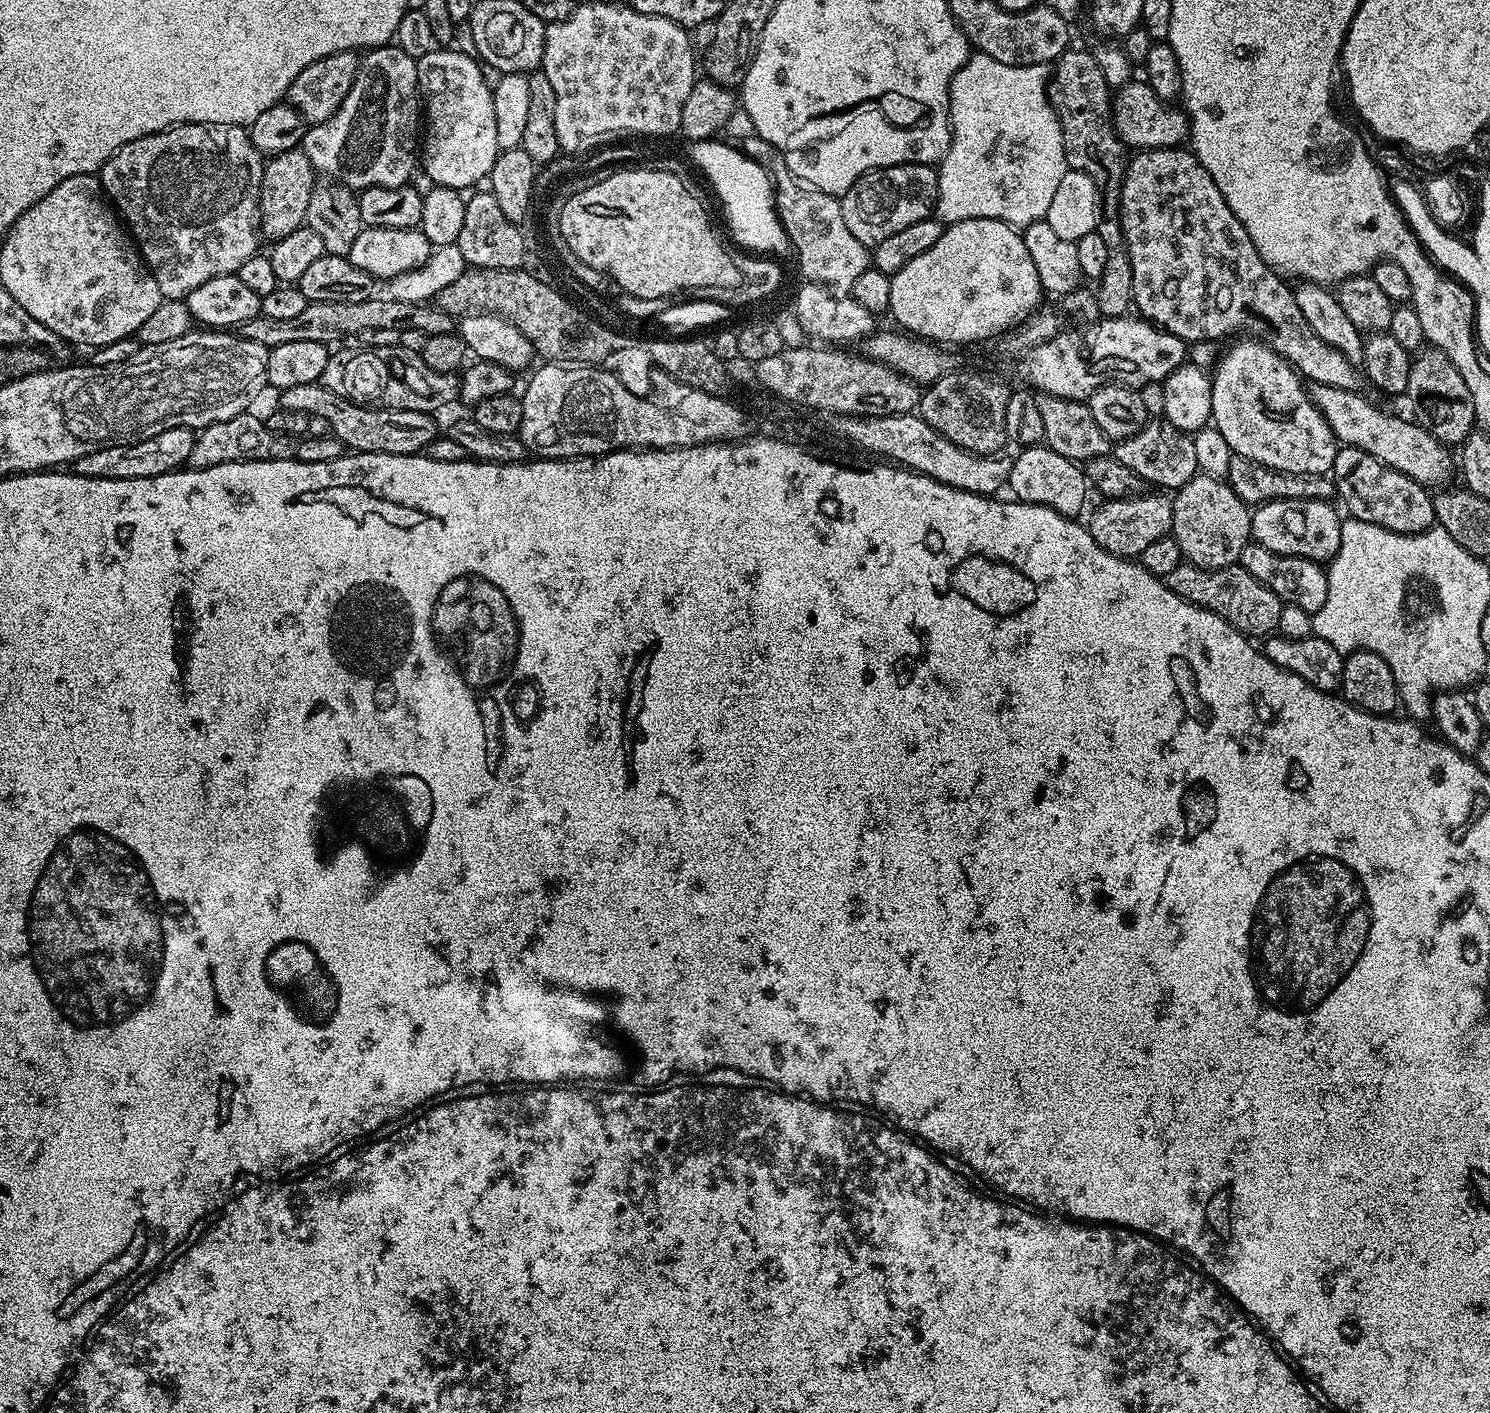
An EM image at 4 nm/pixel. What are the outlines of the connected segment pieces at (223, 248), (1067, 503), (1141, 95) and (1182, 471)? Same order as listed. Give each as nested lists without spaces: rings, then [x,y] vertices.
[[[174,124],[161,132],[143,136],[134,142],[126,142],[100,167],[98,175],[104,195],[126,225],[146,267],[152,272],[154,282],[158,282],[158,290],[163,299],[184,300],[190,290],[202,286],[202,282],[210,282],[210,278],[233,275],[242,266],[242,262],[246,262],[246,258],[257,255],[256,232],[258,236],[260,187],[265,163],[265,157],[254,146],[251,135],[239,124]]]
[[[1028,446],[1017,452],[1020,453],[1012,460],[1007,483],[1012,488],[1011,495],[1025,504],[1041,504],[1063,516],[1079,517],[1079,512],[1086,508],[1090,489],[1083,467],[1070,458],[1062,458],[1062,454],[1054,454],[1047,446]]]
[[[1129,78],[1125,84],[1119,85],[1112,97],[1112,125],[1120,135],[1120,141],[1132,150],[1183,145],[1190,136],[1187,115],[1179,107],[1160,100],[1147,79],[1136,79]]]
[[[1152,418],[1138,434],[1115,441],[1114,455],[1118,462],[1122,462],[1122,466],[1134,470],[1134,474],[1143,478],[1145,485],[1157,484],[1160,487],[1157,489],[1160,490],[1178,490],[1198,475],[1198,461],[1192,439],[1189,433],[1178,430],[1178,426],[1174,426],[1169,420]]]

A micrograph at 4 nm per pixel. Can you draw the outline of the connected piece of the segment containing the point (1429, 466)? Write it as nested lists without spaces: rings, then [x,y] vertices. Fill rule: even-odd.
[[[1312,384],[1310,395],[1318,410],[1328,419],[1330,430],[1341,445],[1366,450],[1368,456],[1406,474],[1406,478],[1429,490],[1440,490],[1453,483],[1454,456],[1448,453],[1451,452],[1449,445],[1431,436],[1415,419],[1403,420],[1400,416],[1391,416],[1360,396],[1359,391],[1342,390],[1338,386]]]

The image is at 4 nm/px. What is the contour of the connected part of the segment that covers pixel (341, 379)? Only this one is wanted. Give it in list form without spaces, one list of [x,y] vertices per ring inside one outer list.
[[[399,344],[373,348],[371,346],[355,346],[344,348],[341,352],[333,351],[326,362],[326,370],[322,370],[319,383],[326,386],[326,390],[334,390],[342,398],[352,400],[356,404],[371,406],[373,408],[405,408],[415,412],[439,413],[439,408],[444,408],[460,394],[460,378],[454,372],[439,372],[430,370],[418,352],[401,348]]]

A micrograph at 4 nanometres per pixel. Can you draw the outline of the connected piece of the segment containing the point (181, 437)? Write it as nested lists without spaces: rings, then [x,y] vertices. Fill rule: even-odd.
[[[177,426],[162,430],[162,434],[154,434],[154,438],[146,438],[133,444],[106,446],[90,454],[82,454],[74,461],[74,471],[86,478],[150,478],[185,467],[195,441],[196,432],[191,427]]]

